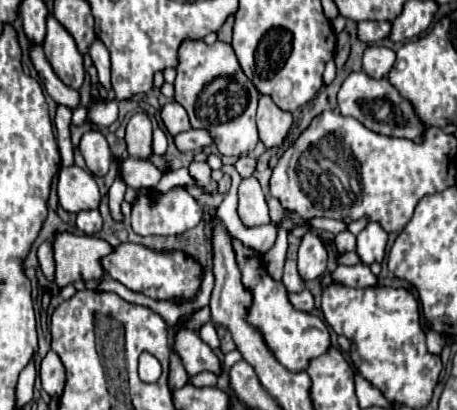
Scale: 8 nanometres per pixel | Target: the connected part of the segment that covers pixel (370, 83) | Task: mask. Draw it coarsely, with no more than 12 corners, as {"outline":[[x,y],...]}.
{"outline":[[352,72],[340,114],[378,134],[424,140],[424,124],[386,76]]}

